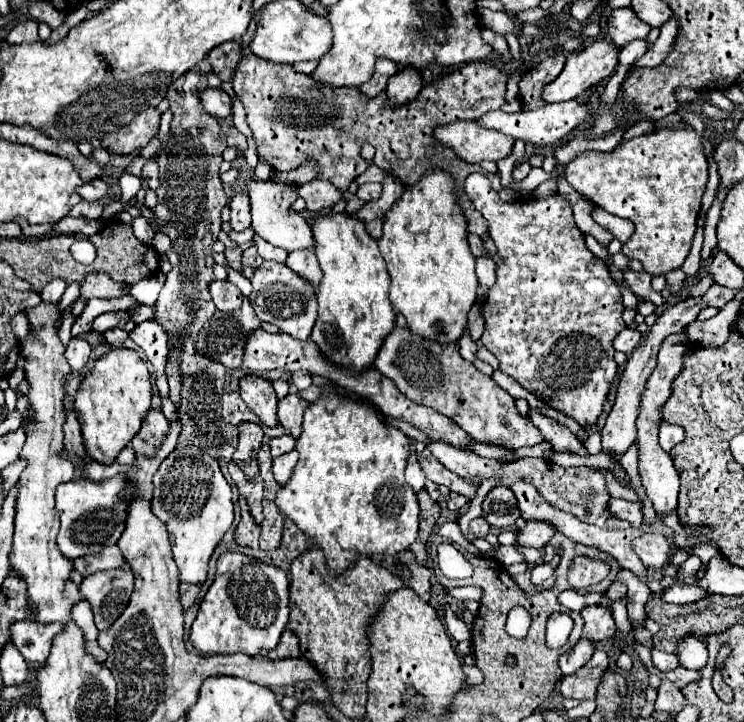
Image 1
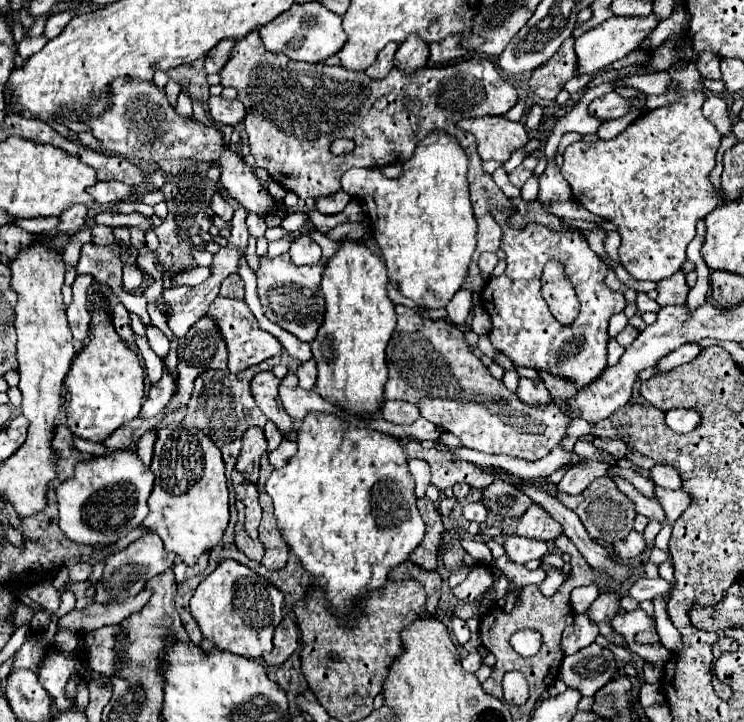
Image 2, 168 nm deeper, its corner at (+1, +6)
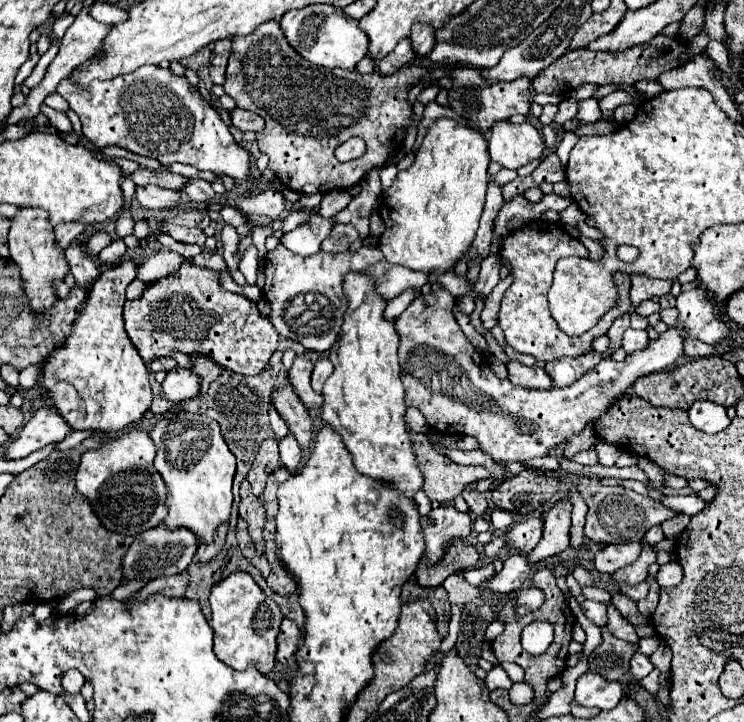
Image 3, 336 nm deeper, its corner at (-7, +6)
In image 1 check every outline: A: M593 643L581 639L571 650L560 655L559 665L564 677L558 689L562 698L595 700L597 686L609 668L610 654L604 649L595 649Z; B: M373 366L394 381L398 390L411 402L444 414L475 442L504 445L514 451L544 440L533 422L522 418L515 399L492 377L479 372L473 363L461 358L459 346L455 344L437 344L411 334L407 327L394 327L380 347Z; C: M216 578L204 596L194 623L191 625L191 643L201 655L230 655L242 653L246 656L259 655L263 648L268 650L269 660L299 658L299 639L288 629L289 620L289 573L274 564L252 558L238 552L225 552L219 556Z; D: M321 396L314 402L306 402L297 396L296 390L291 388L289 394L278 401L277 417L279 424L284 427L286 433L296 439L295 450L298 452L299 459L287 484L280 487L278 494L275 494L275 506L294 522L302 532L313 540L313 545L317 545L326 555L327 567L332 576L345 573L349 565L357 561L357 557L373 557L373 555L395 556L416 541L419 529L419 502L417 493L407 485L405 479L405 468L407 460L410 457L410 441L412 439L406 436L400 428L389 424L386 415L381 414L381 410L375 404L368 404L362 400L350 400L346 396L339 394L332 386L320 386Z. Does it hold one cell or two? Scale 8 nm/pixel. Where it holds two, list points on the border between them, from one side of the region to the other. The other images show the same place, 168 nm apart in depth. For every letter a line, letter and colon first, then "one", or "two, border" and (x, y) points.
A: two, border (595, 649), (589, 660), (576, 673), (564, 676)
B: one
C: two, border (286, 626), (281, 632), (277, 644), (268, 651)
D: two, border (309, 403), (303, 412), (300, 433), (297, 439)

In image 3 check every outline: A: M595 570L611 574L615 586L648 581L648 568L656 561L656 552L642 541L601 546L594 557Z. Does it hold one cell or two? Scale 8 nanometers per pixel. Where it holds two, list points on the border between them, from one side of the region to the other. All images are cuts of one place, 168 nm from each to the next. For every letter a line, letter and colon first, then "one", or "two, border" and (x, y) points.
A: two, border (644, 542), (642, 550), (636, 558), (631, 563), (619, 568), (612, 575)

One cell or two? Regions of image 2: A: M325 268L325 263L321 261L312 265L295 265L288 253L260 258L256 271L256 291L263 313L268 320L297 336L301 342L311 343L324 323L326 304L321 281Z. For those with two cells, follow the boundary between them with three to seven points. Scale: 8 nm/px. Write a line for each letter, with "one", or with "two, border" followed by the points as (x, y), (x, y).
A: one

